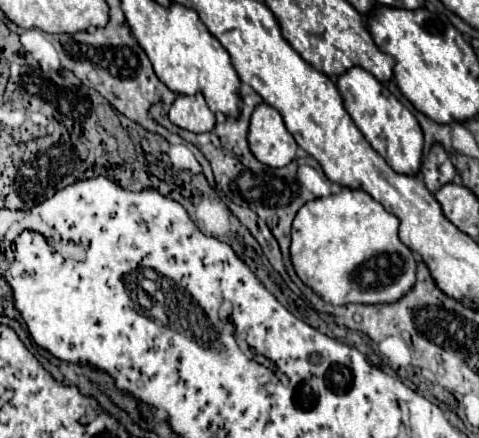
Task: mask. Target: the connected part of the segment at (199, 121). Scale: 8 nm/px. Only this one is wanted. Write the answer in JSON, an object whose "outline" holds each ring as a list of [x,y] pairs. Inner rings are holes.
{"outline":[[[202,94],[178,96],[170,108],[170,122],[184,130],[202,134],[214,128],[214,114],[206,106]]]}

